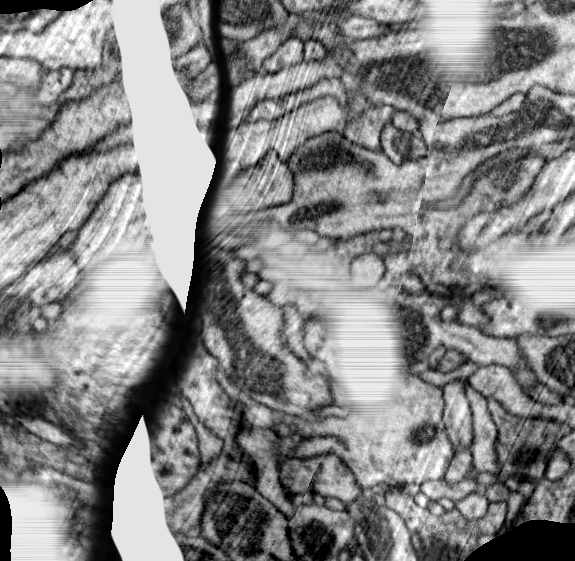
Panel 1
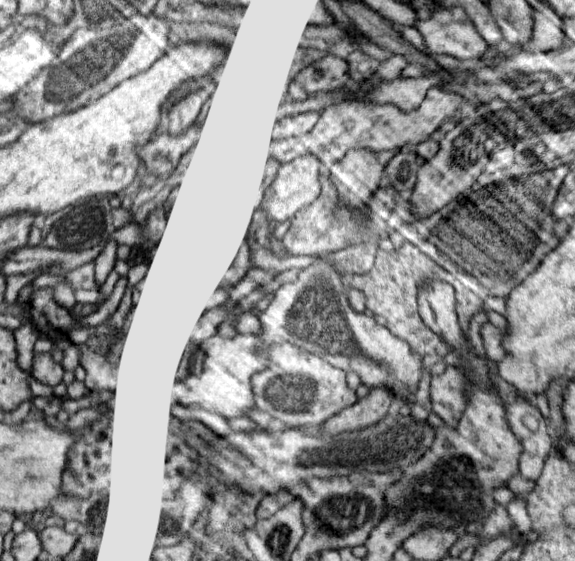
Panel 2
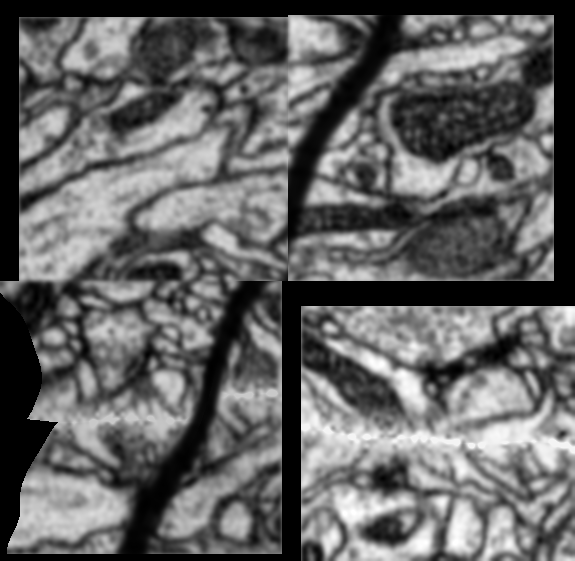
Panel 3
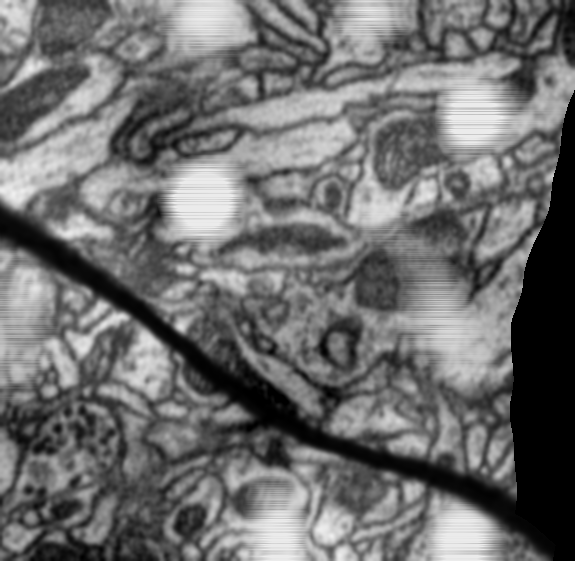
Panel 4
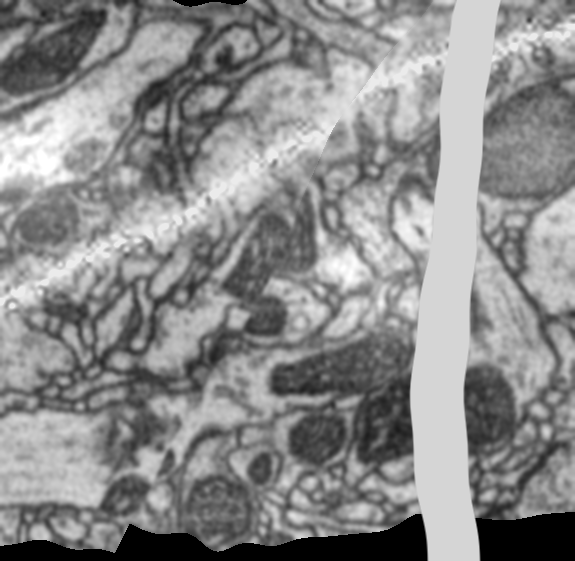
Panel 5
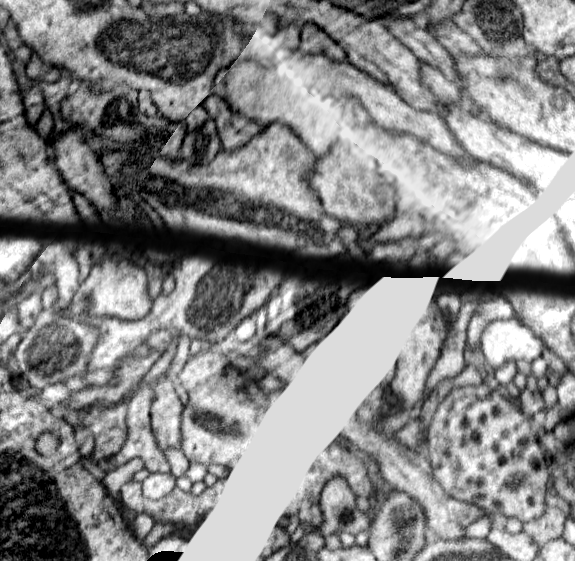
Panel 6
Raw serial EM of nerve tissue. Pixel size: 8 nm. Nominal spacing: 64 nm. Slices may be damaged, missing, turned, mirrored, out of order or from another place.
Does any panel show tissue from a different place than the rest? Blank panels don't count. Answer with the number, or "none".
none

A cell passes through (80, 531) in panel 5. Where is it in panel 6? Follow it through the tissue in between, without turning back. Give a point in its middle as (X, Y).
(519, 548)

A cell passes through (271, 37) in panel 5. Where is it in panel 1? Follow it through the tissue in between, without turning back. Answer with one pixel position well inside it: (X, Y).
(313, 50)

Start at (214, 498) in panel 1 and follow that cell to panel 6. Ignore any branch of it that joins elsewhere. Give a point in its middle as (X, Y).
(395, 535)

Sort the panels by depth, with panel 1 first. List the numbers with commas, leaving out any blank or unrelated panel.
1, 6, 3, 4, 2, 5

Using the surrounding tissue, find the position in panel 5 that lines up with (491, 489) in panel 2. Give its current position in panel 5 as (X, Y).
(516, 400)

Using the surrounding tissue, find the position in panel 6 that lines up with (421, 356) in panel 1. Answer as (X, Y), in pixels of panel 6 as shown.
(196, 335)

